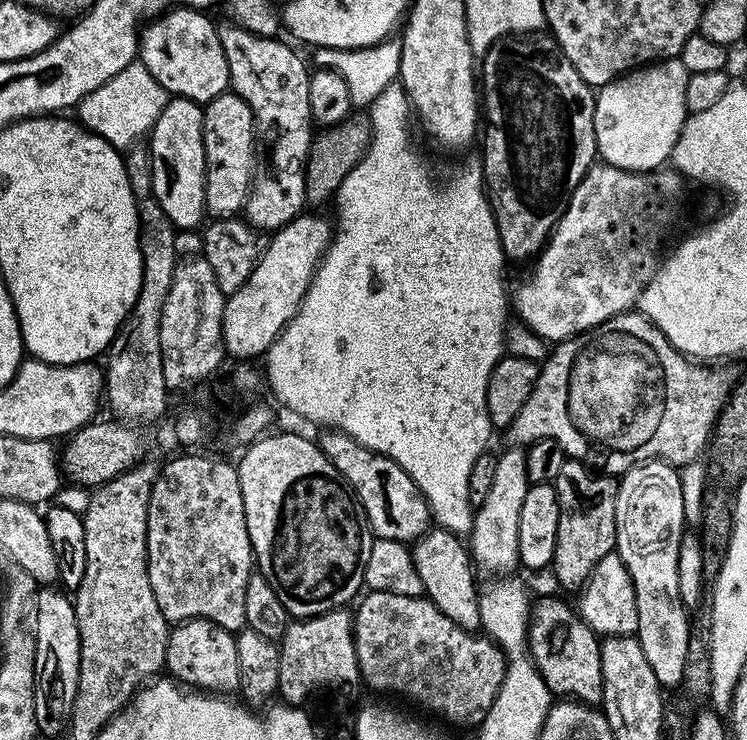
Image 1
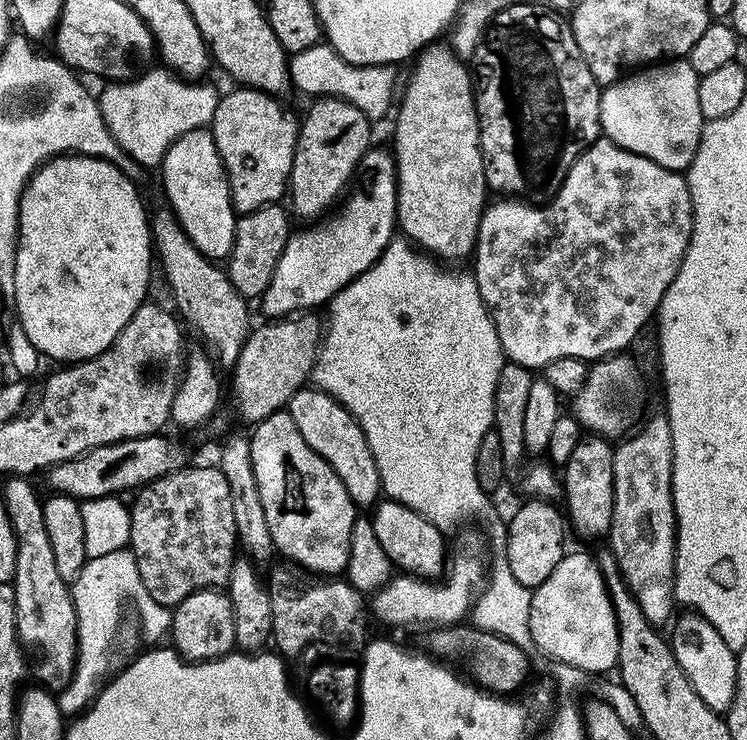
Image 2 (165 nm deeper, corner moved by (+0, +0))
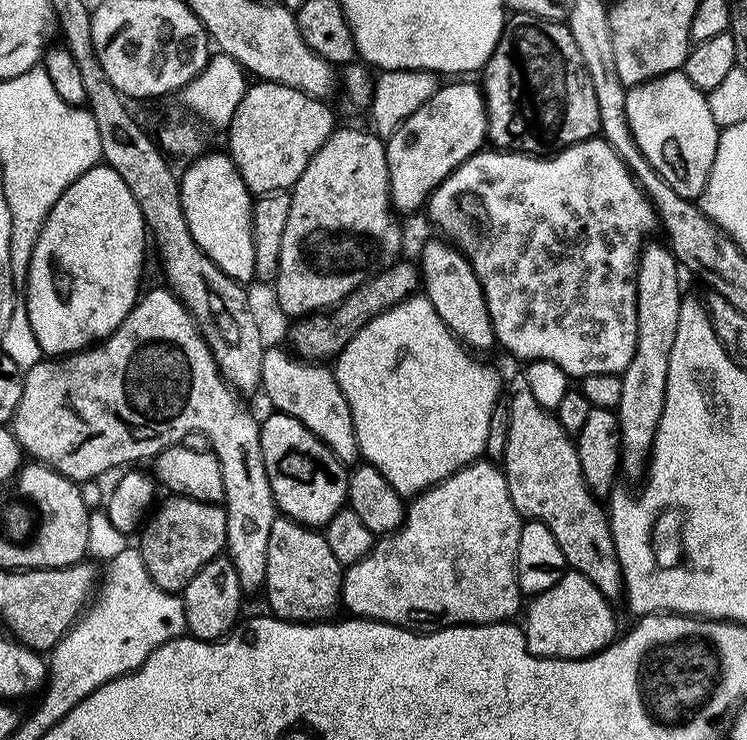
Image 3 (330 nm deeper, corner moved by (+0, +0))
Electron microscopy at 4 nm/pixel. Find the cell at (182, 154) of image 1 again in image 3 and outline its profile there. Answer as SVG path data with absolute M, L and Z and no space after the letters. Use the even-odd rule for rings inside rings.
M205 151L204 155L195 157L192 164L183 173L179 173L180 201L182 210L186 214L186 226L190 226L190 234L194 242L198 242L201 250L208 255L230 278L245 286L251 285L254 280L254 238L252 237L252 202L253 193L248 191L246 182L242 182L242 174L238 174L238 166L234 166L232 157L227 151L212 152Z

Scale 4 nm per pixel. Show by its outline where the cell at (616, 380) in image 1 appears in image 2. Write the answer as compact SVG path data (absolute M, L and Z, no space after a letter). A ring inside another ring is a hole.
M628 354L605 356L589 367L588 380L582 390L571 397L570 404L571 415L575 416L581 429L605 438L623 437L624 416L636 416L644 408L644 376Z

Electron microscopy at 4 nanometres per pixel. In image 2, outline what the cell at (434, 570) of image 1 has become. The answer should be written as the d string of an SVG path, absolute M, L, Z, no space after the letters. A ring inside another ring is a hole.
M387 498L381 499L371 509L370 519L378 543L382 545L382 550L386 550L386 558L390 558L392 565L401 573L431 581L445 575L450 548L449 545L444 545L445 533L438 526L434 526L434 522L410 510L410 506Z

